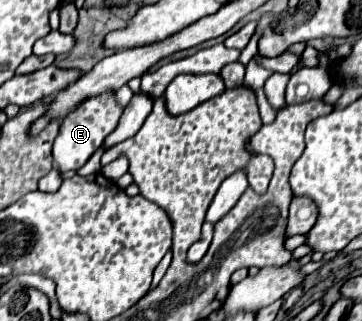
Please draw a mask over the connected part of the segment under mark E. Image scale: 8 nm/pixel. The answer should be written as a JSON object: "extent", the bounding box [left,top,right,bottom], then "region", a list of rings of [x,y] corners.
{"extent":[52,93,122,173],"region":[[[102,93],[98,97],[90,97],[88,101],[78,105],[78,109],[74,109],[60,123],[60,133],[58,133],[58,137],[54,141],[54,149],[52,149],[56,167],[62,173],[66,173],[70,169],[80,169],[90,159],[90,155],[104,143],[104,139],[116,129],[120,113],[122,113],[122,109],[116,105],[112,93]]]}

